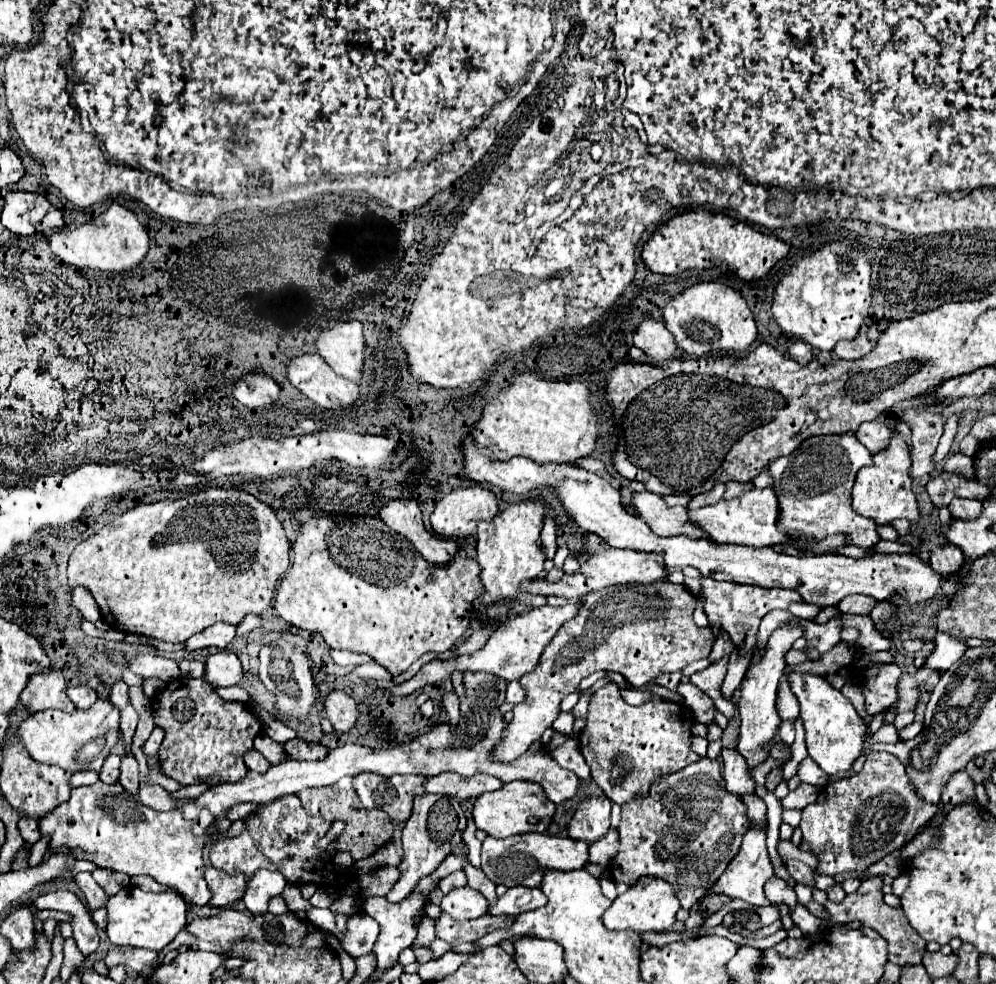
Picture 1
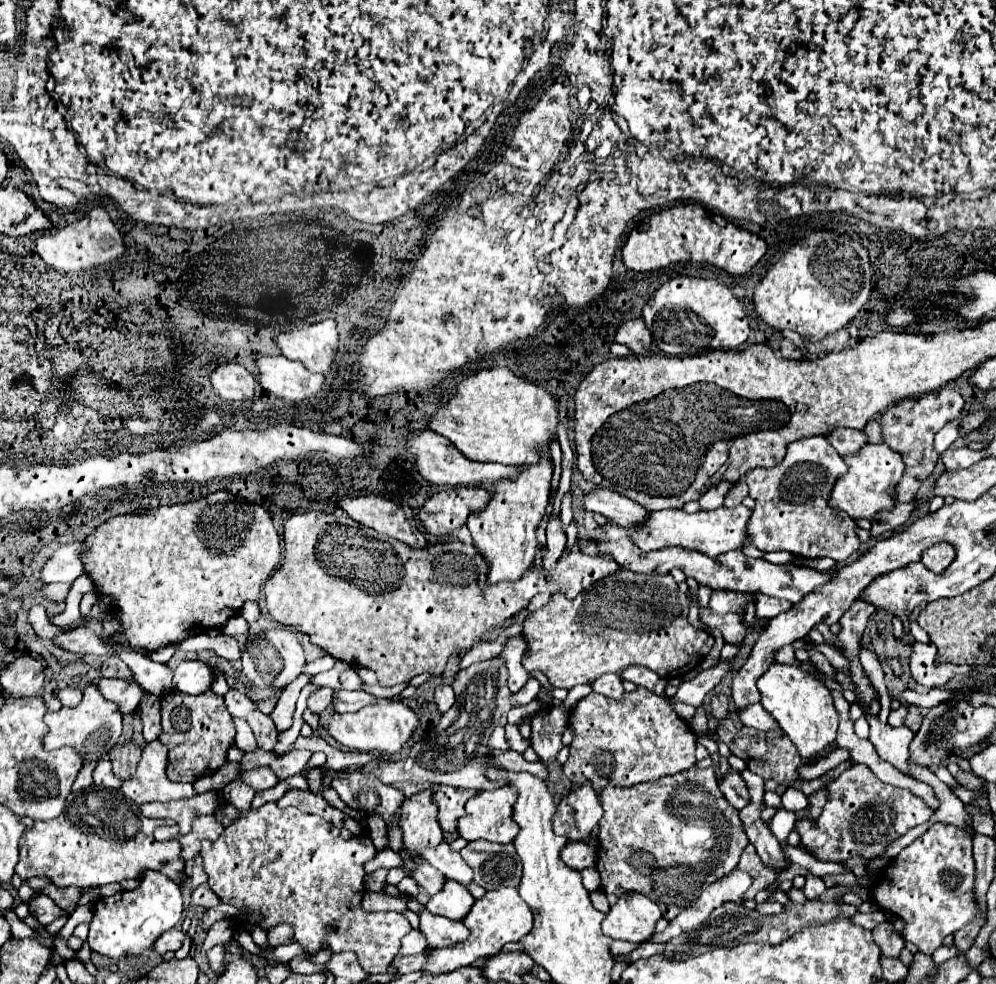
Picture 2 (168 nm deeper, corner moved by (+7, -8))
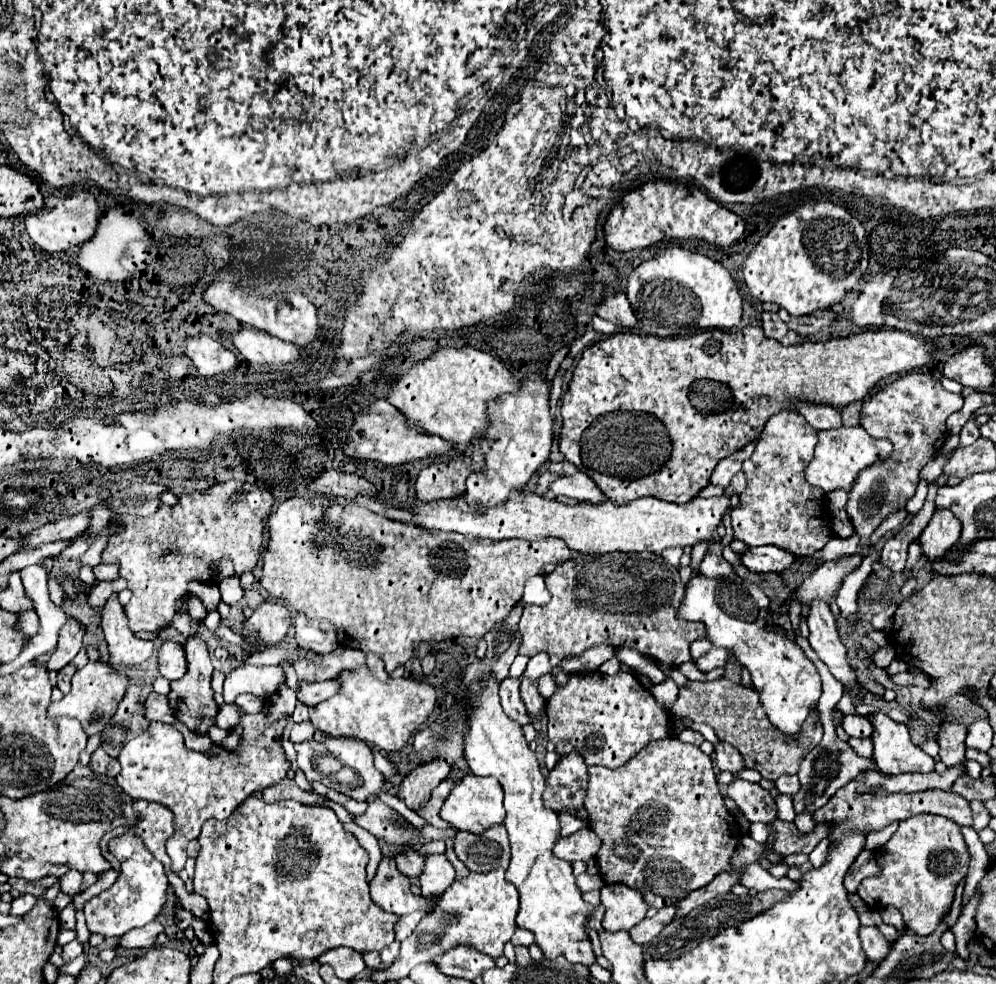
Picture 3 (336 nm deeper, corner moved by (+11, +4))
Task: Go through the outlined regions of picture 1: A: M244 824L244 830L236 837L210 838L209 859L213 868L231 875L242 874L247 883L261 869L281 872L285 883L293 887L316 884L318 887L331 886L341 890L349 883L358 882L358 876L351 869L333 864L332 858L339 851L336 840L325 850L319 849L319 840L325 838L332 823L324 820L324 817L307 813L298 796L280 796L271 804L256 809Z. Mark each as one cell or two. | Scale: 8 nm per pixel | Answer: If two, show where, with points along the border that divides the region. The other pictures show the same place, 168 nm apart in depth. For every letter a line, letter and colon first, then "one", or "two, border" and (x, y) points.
A: one

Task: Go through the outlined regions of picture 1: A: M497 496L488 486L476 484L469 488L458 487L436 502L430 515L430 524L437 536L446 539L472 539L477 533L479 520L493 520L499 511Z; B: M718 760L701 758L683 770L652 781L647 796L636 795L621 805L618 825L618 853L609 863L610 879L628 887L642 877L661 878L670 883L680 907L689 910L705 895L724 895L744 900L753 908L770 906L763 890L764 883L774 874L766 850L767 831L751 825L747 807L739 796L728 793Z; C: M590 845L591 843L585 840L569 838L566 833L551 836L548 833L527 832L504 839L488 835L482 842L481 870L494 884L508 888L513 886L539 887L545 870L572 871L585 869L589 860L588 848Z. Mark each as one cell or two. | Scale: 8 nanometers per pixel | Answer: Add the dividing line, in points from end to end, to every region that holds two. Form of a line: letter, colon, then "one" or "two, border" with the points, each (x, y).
A: one
B: two, border (751, 825), (742, 836), (737, 854), (708, 889), (708, 893)
C: one

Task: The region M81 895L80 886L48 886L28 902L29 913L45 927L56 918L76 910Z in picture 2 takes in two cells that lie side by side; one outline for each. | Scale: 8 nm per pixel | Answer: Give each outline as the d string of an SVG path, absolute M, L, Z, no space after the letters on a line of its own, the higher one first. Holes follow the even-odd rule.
M51 885L43 889L41 892L54 900L55 904L63 909L63 911L66 911L67 914L76 910L77 906L79 906L79 900L82 895L82 889L80 886L69 885Z
M42 892L35 895L28 902L28 906L30 915L32 915L36 921L39 921L42 927L51 924L56 918L67 914L66 911L63 911L63 909L55 904L54 900Z

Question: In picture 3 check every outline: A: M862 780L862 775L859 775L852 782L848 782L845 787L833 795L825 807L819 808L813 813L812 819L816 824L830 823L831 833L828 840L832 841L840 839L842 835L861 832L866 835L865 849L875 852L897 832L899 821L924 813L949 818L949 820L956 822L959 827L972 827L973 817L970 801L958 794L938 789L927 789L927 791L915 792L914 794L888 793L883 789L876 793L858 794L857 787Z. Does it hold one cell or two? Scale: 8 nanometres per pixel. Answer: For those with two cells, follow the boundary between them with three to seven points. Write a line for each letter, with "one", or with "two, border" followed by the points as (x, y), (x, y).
A: two, border (898, 821), (892, 821), (881, 829), (870, 831), (866, 835)

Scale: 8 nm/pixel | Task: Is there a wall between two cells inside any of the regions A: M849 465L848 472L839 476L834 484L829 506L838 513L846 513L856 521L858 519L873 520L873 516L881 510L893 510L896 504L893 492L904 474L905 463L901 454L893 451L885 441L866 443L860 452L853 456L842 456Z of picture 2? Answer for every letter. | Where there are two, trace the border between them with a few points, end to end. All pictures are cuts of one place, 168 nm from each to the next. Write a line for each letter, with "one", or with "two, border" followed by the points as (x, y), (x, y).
A: one

